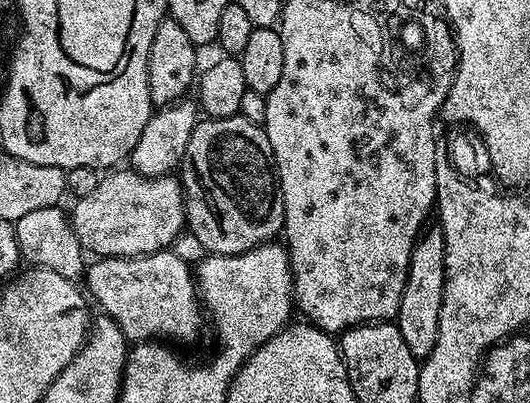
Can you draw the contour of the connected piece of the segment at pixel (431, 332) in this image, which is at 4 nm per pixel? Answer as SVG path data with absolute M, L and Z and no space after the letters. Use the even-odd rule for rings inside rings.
M427 228L415 243L409 272L405 282L405 292L397 315L397 325L401 340L405 340L409 352L417 359L425 359L437 345L437 328L441 324L441 304L445 292L445 244L443 231L438 228ZM432 229L432 230L431 230Z

